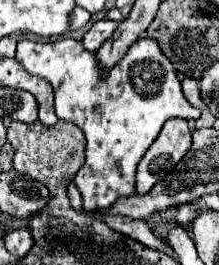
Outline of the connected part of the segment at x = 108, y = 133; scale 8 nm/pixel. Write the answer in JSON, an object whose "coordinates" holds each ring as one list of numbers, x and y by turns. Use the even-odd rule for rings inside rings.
{"coordinates":[[23,39,17,43,17,59,31,75,43,77,53,85,57,117,79,125,87,137,87,161,75,175,75,185,83,197,83,211,87,213,107,209,119,197,135,193,137,163,157,139,167,119,199,119,201,115,185,99,181,81,155,39,139,39,109,71,99,67,96,53,87,51,75,39,59,39,55,43]]}

